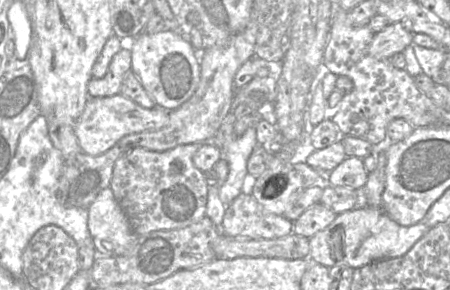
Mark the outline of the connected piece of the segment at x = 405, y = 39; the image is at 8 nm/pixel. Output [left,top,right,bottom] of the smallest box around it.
[369,22,414,59]

